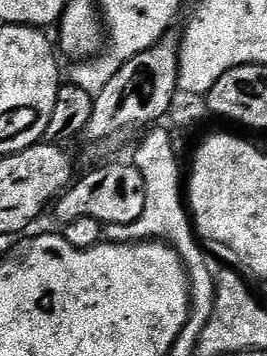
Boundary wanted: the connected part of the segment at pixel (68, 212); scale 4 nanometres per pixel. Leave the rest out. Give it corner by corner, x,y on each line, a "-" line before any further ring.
114,162
111,166
102,166
81,178
82,175
53,207
59,223
80,220
82,216
92,216
92,220
100,220
106,226
130,226
140,220
144,212
144,176
140,176
133,164
126,163
125,166
122,162

